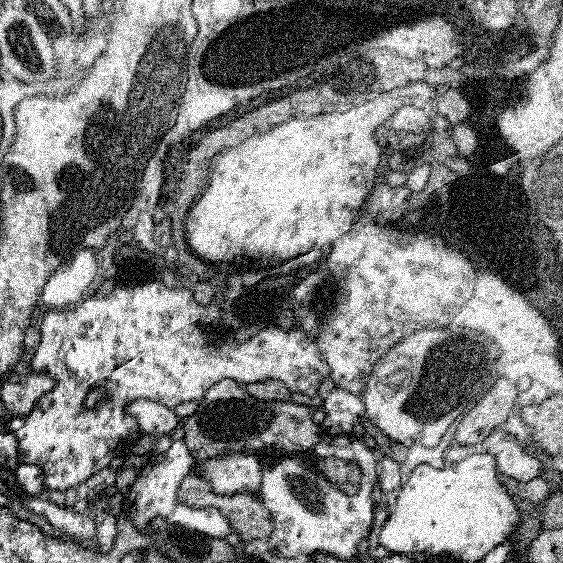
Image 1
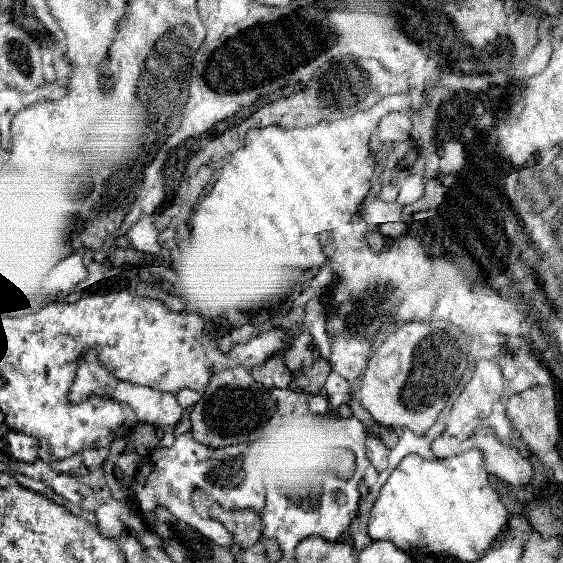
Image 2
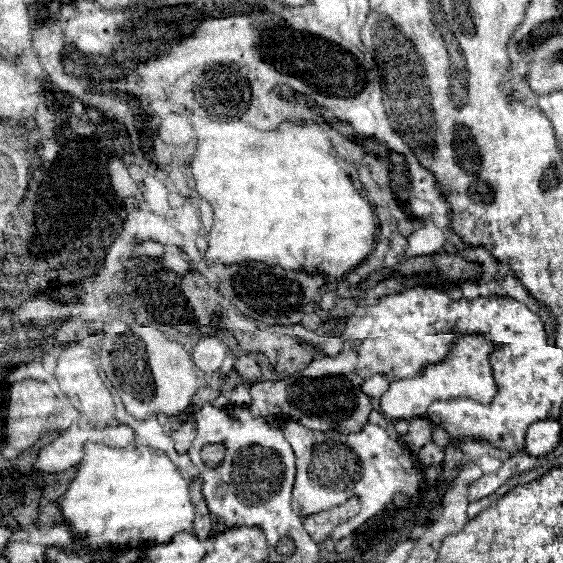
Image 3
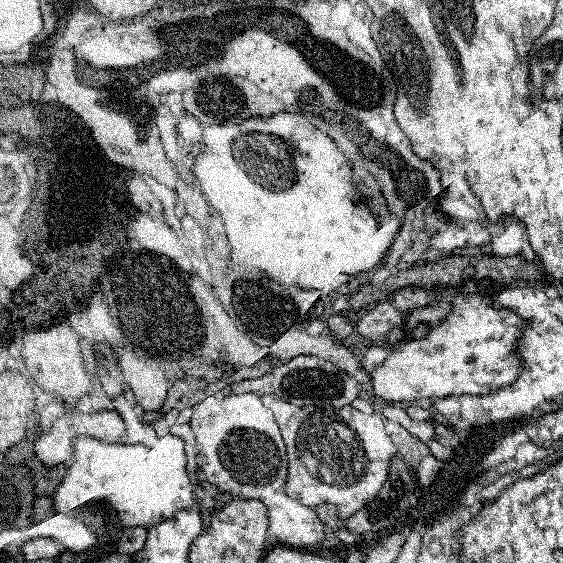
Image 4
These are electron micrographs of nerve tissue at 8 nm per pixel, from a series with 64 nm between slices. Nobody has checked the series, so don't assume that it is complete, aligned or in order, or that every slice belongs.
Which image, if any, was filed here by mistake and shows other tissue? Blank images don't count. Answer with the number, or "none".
none

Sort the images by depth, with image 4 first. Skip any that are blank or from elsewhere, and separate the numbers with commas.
4, 3, 2, 1

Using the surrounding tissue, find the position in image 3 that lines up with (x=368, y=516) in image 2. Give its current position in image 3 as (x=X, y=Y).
(x=191, y=511)

